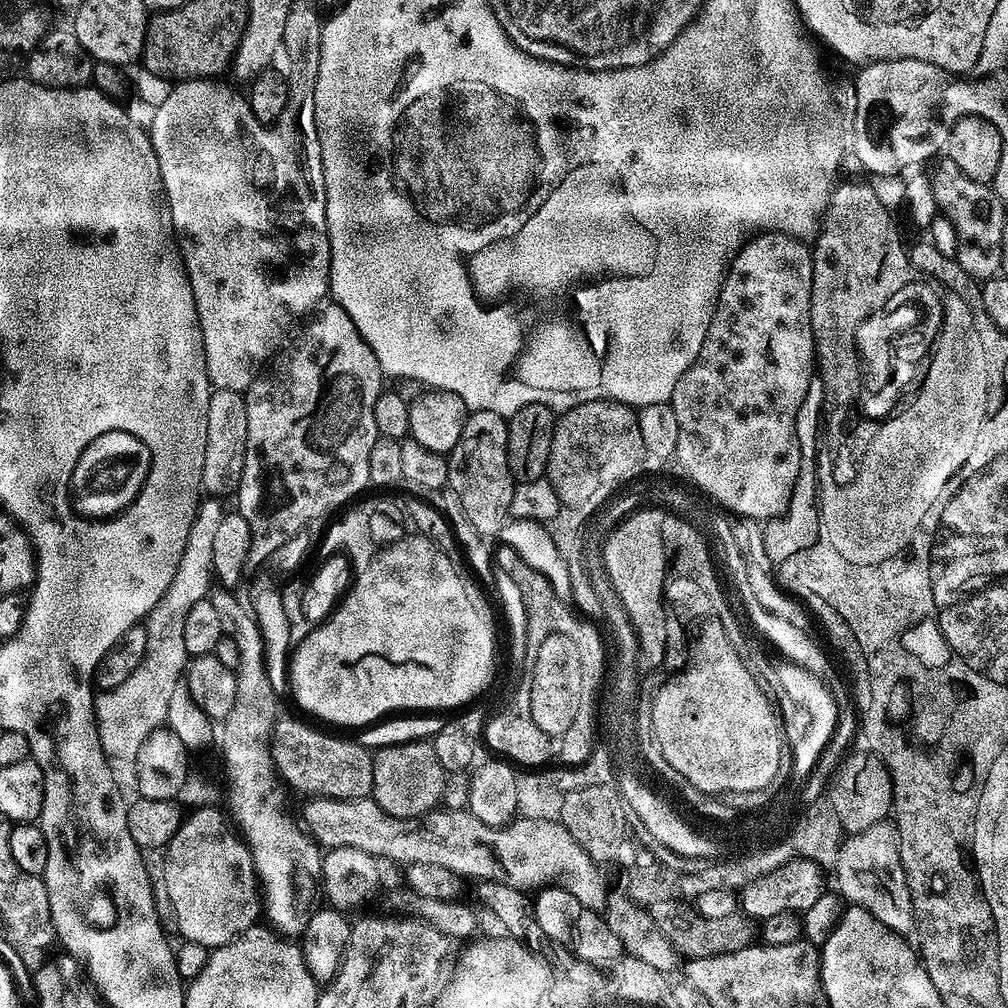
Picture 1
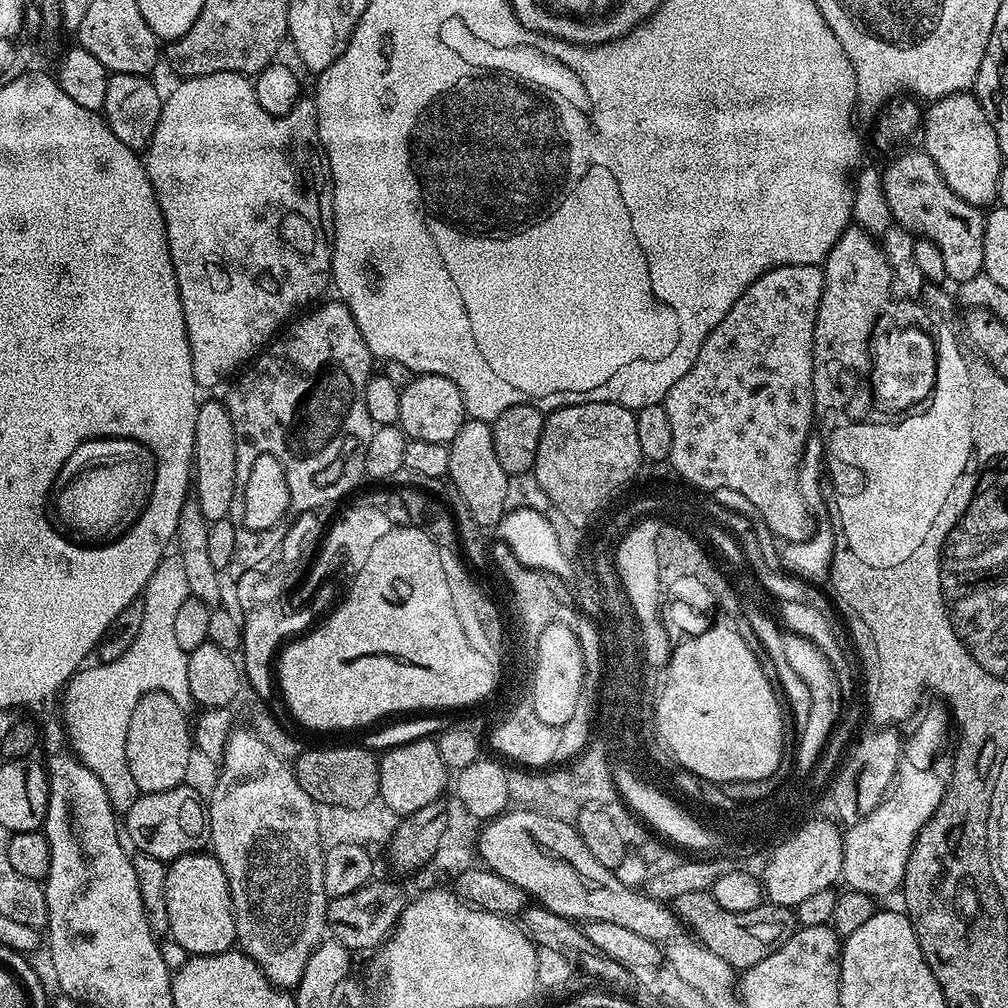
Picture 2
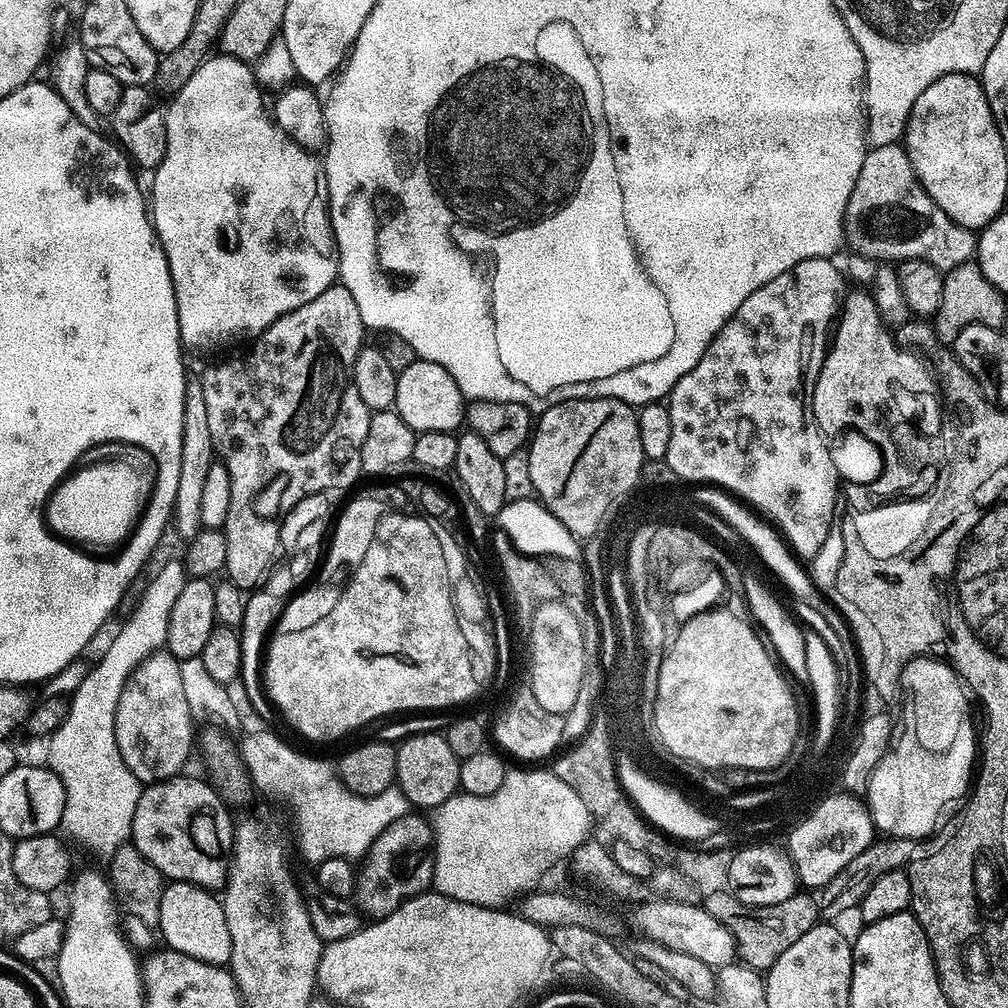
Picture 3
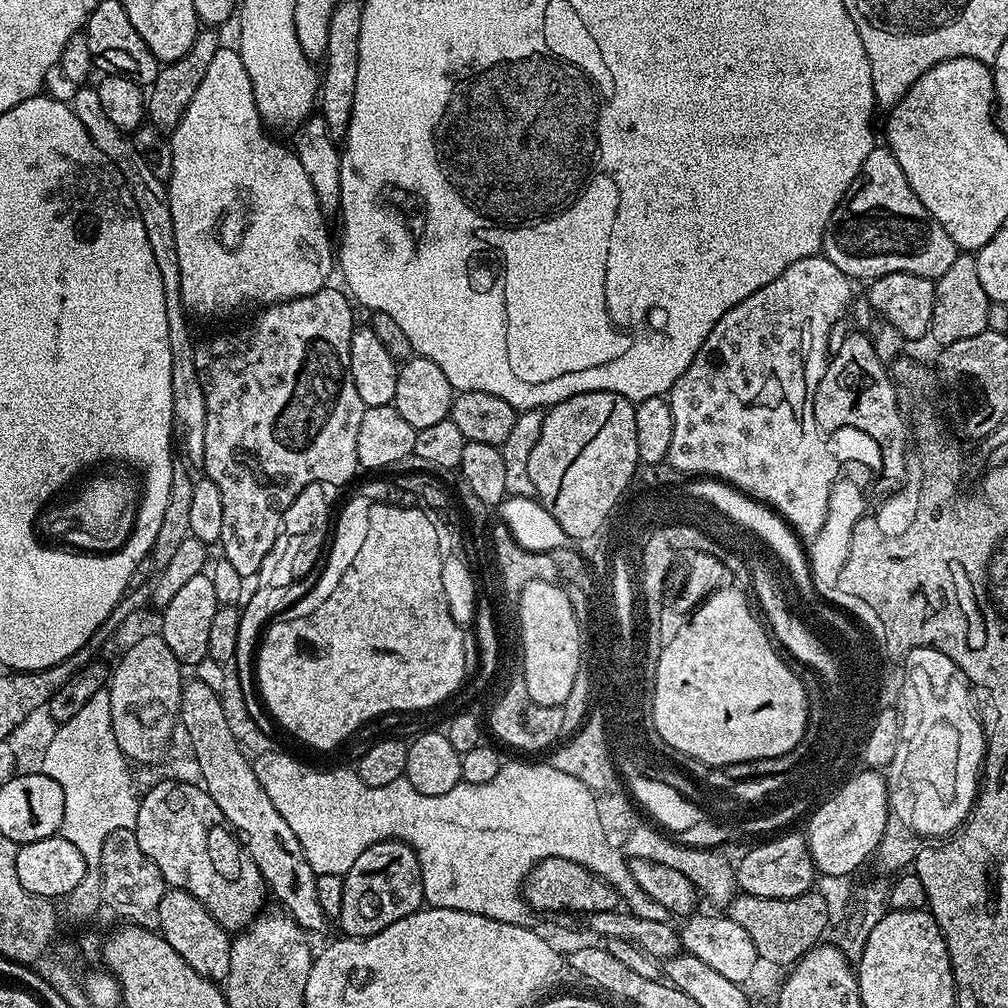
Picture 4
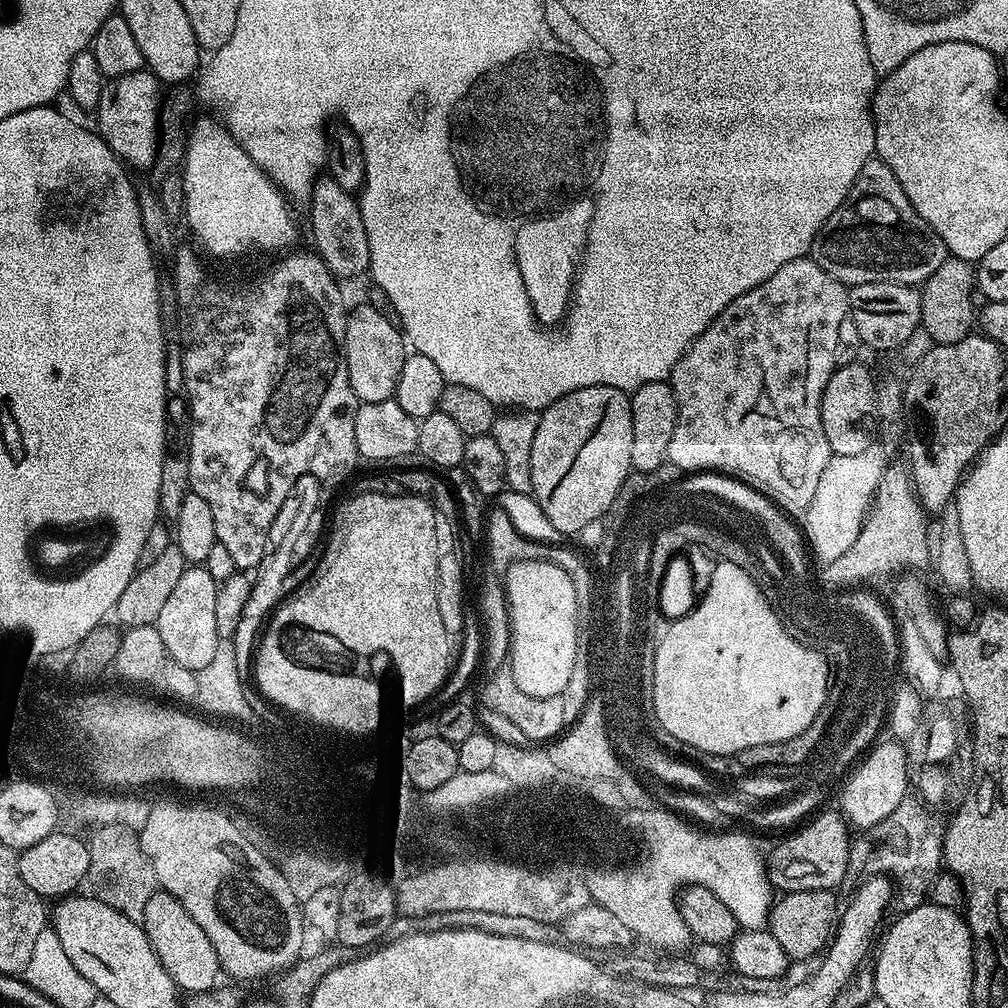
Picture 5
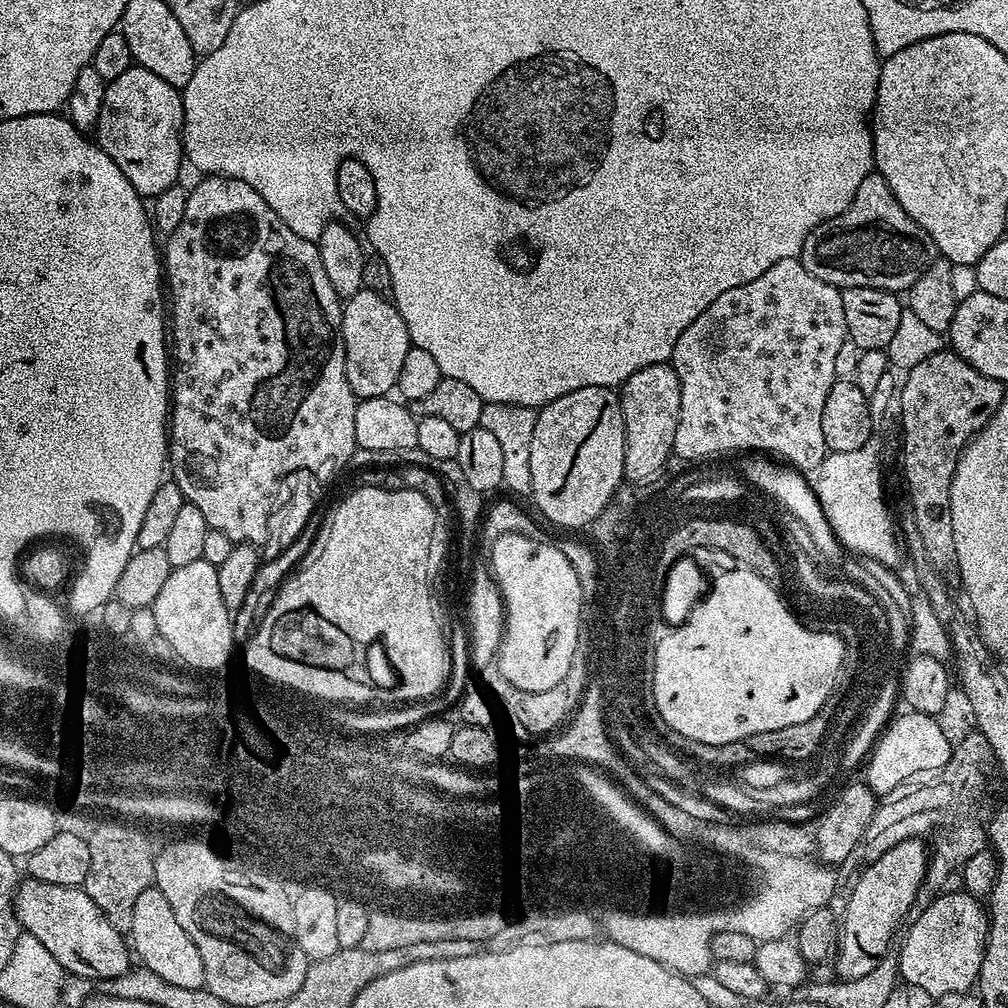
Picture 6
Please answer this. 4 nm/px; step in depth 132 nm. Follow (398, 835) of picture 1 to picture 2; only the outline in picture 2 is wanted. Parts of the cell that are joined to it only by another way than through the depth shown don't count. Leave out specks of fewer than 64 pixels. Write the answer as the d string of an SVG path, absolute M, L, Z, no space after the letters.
M513 810L505 811L495 820L485 823L476 840L476 850L483 867L489 872L506 878L506 882L514 882L524 892L527 892L539 907L549 908L554 914L564 916L573 922L615 922L634 934L642 934L642 938L650 938L657 942L668 942L681 931L682 925L676 919L675 911L667 903L652 900L643 891L635 892L627 888L616 877L617 873L611 868L602 866L594 858L590 850L583 844L575 823L559 820L556 816L547 816L544 810Z

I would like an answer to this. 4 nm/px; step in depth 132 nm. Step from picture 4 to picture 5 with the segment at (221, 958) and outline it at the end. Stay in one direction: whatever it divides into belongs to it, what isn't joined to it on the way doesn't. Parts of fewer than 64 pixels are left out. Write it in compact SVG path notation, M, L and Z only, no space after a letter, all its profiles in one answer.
M157 891L150 894L150 902L146 902L146 910L142 917L142 927L152 949L158 954L158 962L170 974L177 989L181 993L210 992L217 987L222 969L218 962L218 954L214 954L214 946L210 946L210 938L206 938L206 930L186 914L186 908L178 898L169 892Z

